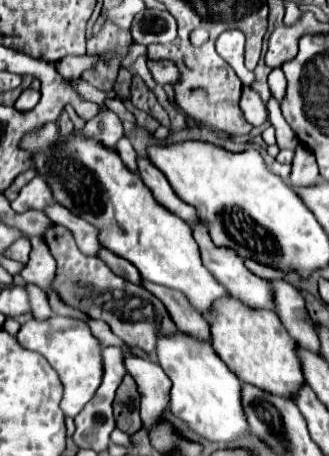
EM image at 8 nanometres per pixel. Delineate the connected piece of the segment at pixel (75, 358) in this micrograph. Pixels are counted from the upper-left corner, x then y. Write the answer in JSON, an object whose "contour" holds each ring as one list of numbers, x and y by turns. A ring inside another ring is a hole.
{"contour":[[52,315,44,321,30,319,20,327,16,337,22,347,44,355,48,363,56,369,64,385,60,409,64,411,66,417,76,417,78,411,82,411,82,407,94,397,102,381,102,347,100,341,92,335,88,323,82,319,70,319,58,315]]}

